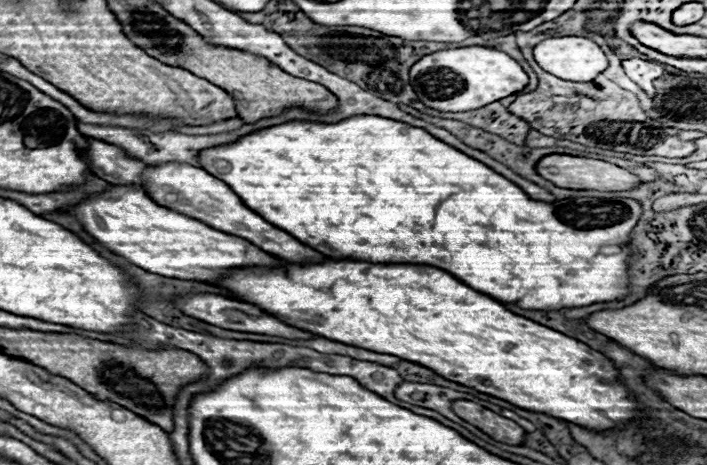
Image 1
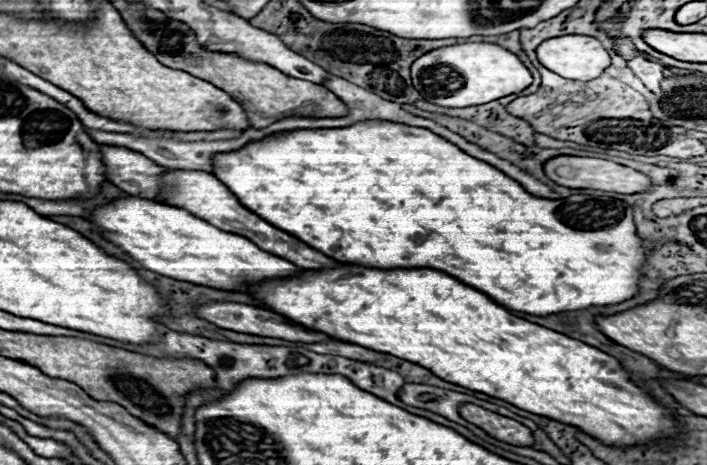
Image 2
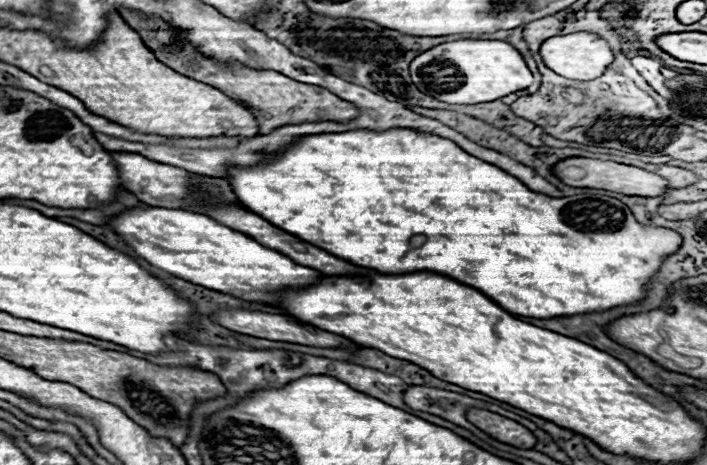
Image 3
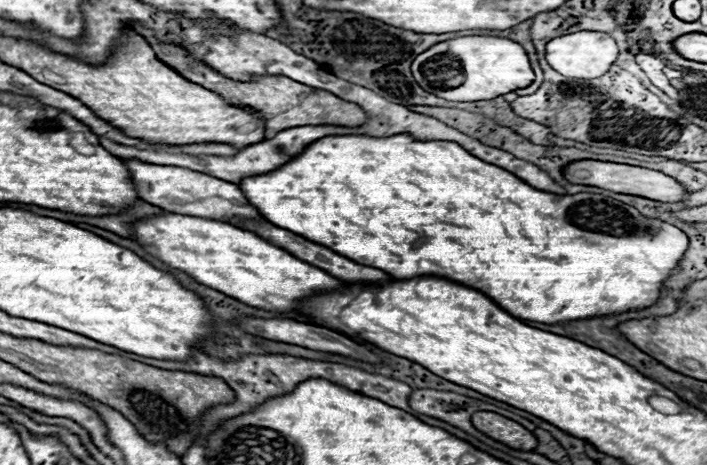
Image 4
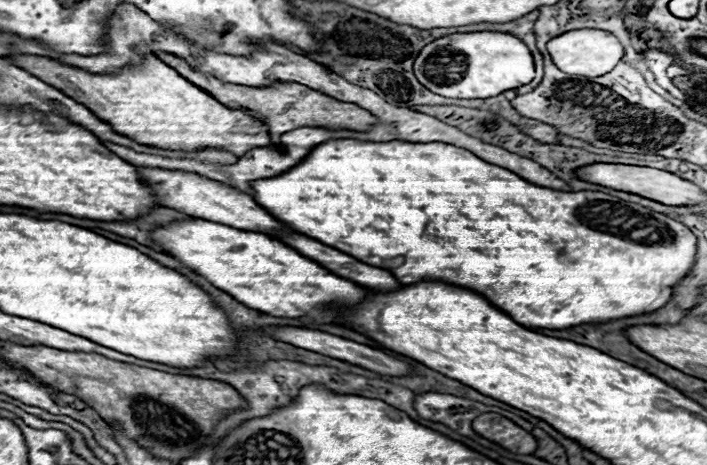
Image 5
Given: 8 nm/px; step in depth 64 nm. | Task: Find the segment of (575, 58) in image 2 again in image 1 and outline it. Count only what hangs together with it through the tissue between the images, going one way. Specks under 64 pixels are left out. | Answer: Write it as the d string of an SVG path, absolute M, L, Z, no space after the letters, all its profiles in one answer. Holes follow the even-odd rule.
M584 36L542 40L534 48L534 58L546 72L570 82L590 82L608 68L602 48Z

